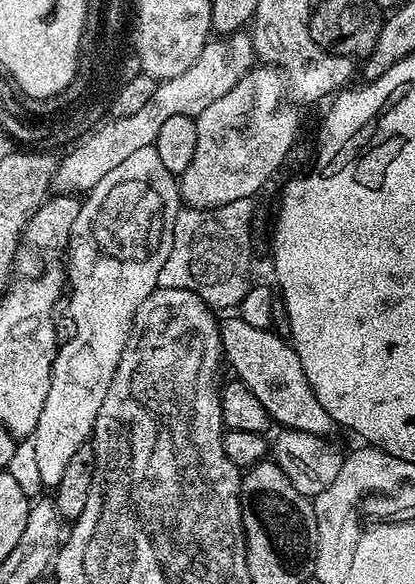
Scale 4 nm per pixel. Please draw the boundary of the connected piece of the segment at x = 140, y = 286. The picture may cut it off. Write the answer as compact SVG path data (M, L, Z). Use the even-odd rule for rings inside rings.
M153 145L140 147L140 151L128 155L128 159L124 159L116 171L108 171L108 175L96 183L94 190L85 194L80 214L86 217L86 221L82 221L82 225L72 223L68 242L71 269L71 273L68 273L68 308L70 317L76 323L76 335L61 342L58 352L54 354L48 399L44 399L44 411L40 411L40 419L32 434L43 486L57 487L68 467L68 459L79 450L81 444L91 440L96 415L112 387L116 367L126 346L130 344L134 317L138 314L140 303L144 303L144 299L148 299L148 295L158 288L160 267L164 267L164 259L168 259L168 251L172 251L174 228L166 225L166 221L170 221L170 217L178 218L179 212L179 182L164 167ZM94 201L98 201L98 209L90 209ZM102 249L122 249L122 253L142 253L142 257L106 257ZM106 261L110 261L110 265L114 265L114 261L122 261L122 265L146 265L146 269L106 269Z

